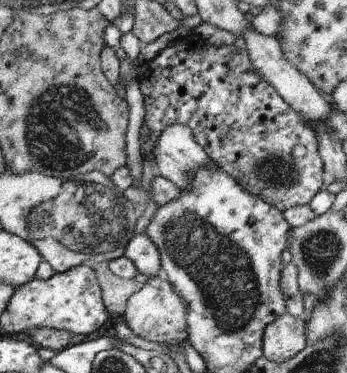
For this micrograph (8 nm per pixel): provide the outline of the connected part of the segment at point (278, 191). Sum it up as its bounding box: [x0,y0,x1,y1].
[139,38,326,212]

